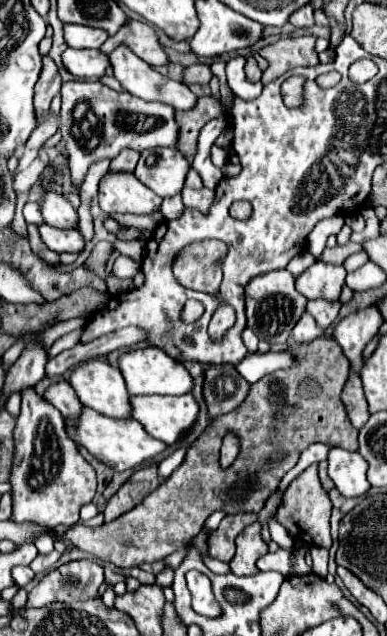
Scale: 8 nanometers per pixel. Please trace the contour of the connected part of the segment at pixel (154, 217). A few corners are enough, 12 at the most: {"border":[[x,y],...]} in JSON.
{"border":[[157,213],[139,215],[111,215],[121,225],[145,227],[153,231],[165,220]]}

